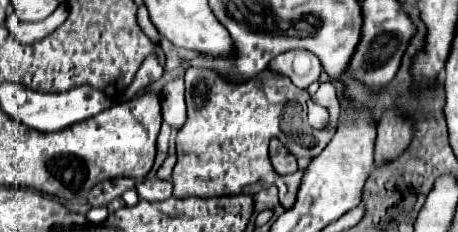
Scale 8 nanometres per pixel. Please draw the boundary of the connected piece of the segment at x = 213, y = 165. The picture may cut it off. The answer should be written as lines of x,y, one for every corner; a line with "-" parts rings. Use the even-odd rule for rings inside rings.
291,50
291,52
283,52
281,56
277,56
275,60
271,60
271,64
269,64
269,68
267,68
267,70
263,70
263,72
261,72
259,76
255,76
255,78
251,78
251,80
249,80
249,82
245,82
245,84
229,84
229,82
225,82
223,78
219,78
219,76
217,76
215,72
211,72
211,70
207,70
207,68
195,68
195,66
191,66
191,68
187,68
187,72
185,72
185,86
187,86
187,90
185,90
185,98
187,98
187,116
189,116
189,118
187,118
187,122
185,122
185,126
181,128
181,132
177,134
177,164
175,164
175,170
173,170
173,184
175,184
175,198
187,198
187,196
201,196
201,198
209,198
209,196
231,196
231,194
251,194
251,196
253,196
253,192
257,192
257,190
261,190
261,188
267,188
267,186
271,186
271,184
275,184
275,186
279,188
279,200
281,200
281,204
283,204
283,208
287,208
287,210
289,210
289,208
293,206
293,200
297,198
297,188
299,188
299,184
301,184
301,176
303,176
303,172
299,170
297,174
287,174
287,176
283,176
283,174
277,174
275,170
271,170
271,160
269,160
269,152
267,152
267,148
269,148
269,140
271,140
271,138
273,138
275,134
279,134
279,132
281,132
281,128
279,128
279,124
281,124
281,112
283,112
283,108
285,108
285,102
287,102
287,100
289,100
289,98
293,96
291,92
297,92
297,88
307,88
309,84
313,84
313,82
315,82
315,80
319,78
319,74
321,74
321,64
319,64
319,60
317,60
317,58
315,58
315,56
311,54
311,52
305,52
305,50
-
277,72
279,72
279,74
285,74
285,76
287,76
287,78
289,78
289,80
291,80
291,82
293,82
295,86
297,86
297,88
295,88
293,84
289,84
289,86
285,86
283,90
279,90
279,88
275,88
275,92
283,92
283,98
279,98
279,96
269,96
269,94
267,94
267,90
265,90
265,86
269,84
269,80
271,80
271,84
275,84
275,82
279,84
279,80
285,80
285,78
283,78
283,76
279,76

